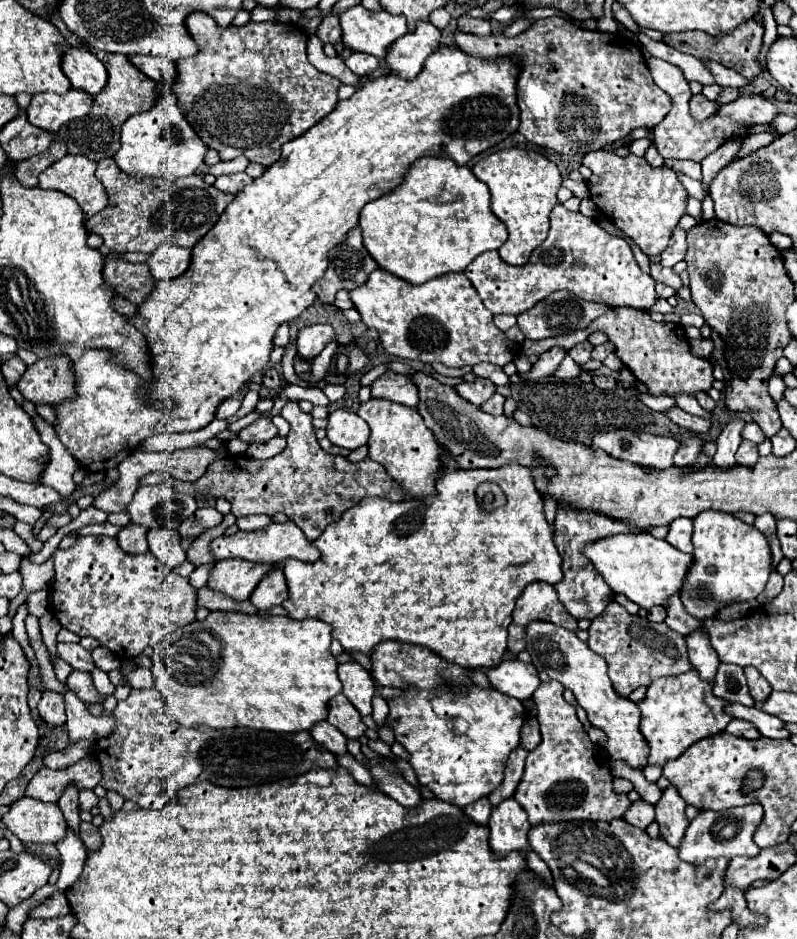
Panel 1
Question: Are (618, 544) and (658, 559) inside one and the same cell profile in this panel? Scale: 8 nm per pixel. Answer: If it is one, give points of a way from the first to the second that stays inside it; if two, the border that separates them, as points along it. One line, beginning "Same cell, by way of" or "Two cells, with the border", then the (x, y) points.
Same cell, by way of (627, 551)

